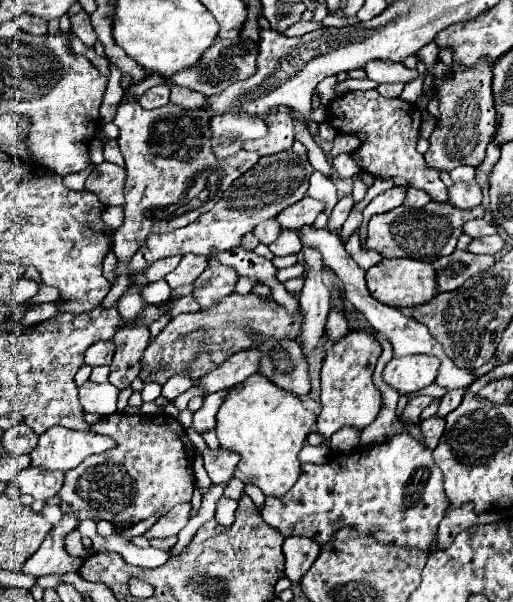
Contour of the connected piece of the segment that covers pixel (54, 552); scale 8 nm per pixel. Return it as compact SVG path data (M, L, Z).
M62 514L62 518L52 526L48 532L46 540L38 548L38 552L26 562L24 572L34 574L34 576L44 576L44 574L54 574L54 572L78 572L82 558L72 558L66 552L66 536L76 530L80 520L74 514Z

